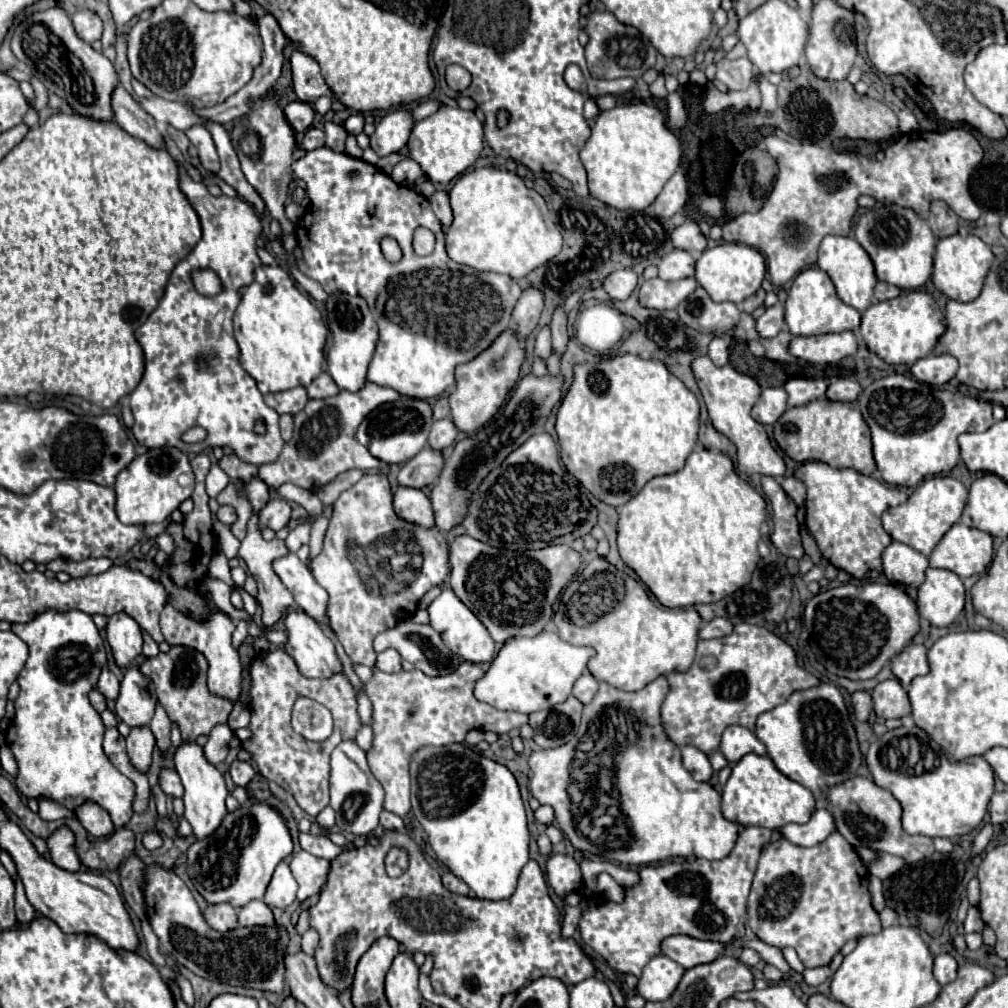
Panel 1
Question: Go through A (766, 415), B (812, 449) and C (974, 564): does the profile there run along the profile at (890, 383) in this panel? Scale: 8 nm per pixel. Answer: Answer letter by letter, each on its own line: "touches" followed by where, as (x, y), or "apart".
A: apart
B: touches (870, 436)
C: apart

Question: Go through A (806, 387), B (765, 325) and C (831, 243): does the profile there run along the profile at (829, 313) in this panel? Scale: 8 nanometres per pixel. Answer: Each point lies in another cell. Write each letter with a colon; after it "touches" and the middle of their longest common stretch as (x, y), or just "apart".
A: apart
B: touches (783, 316)
C: touches (835, 290)

